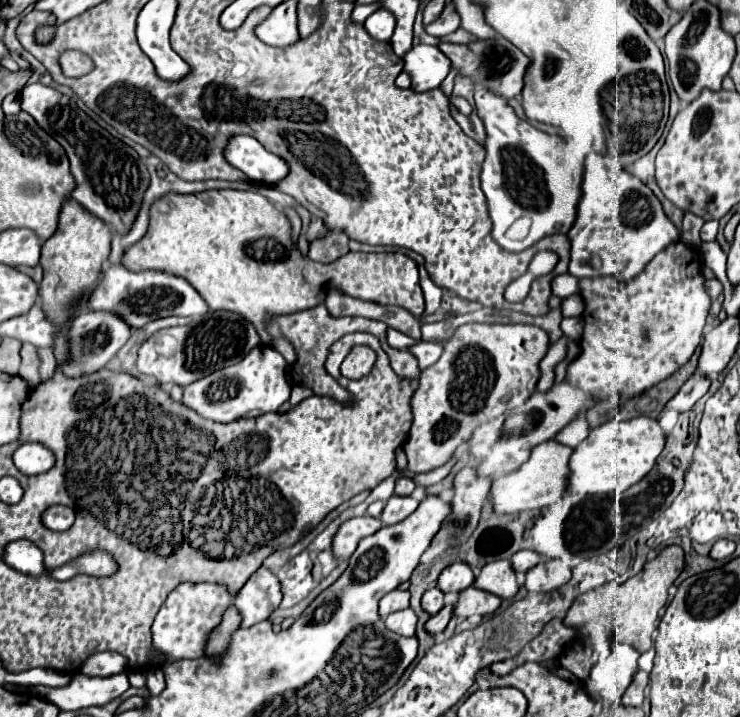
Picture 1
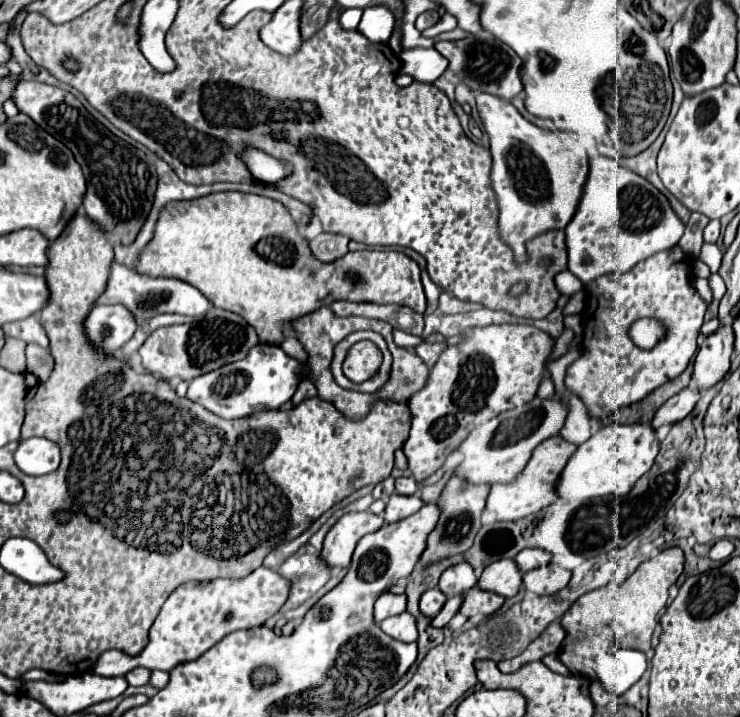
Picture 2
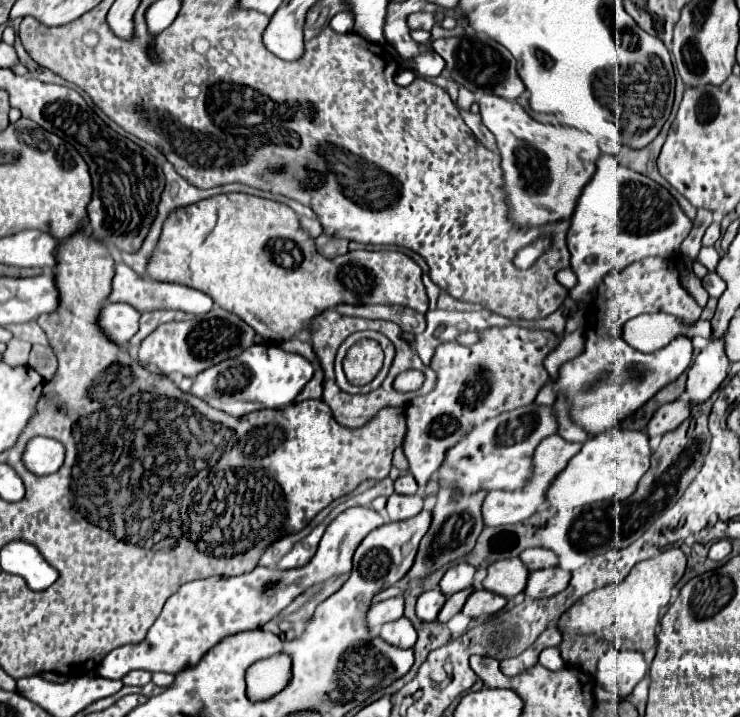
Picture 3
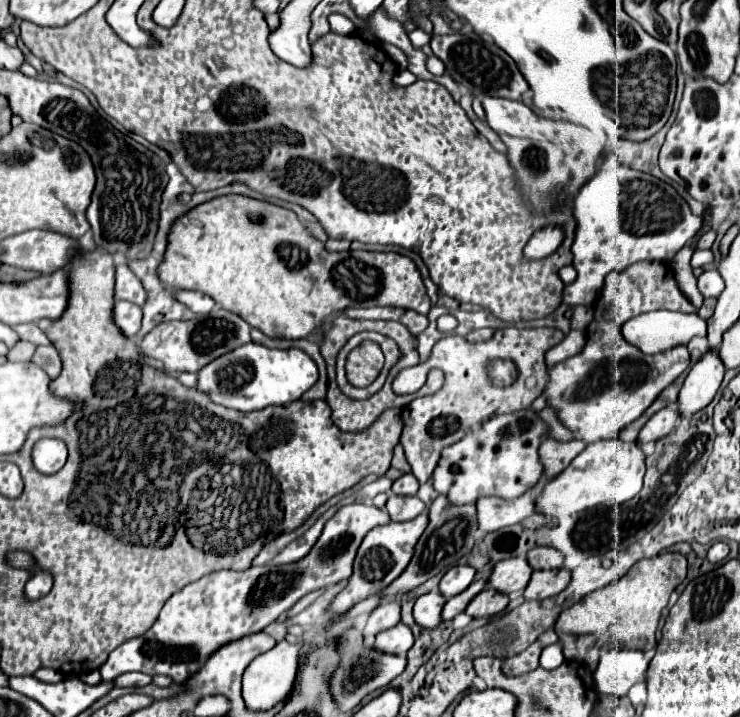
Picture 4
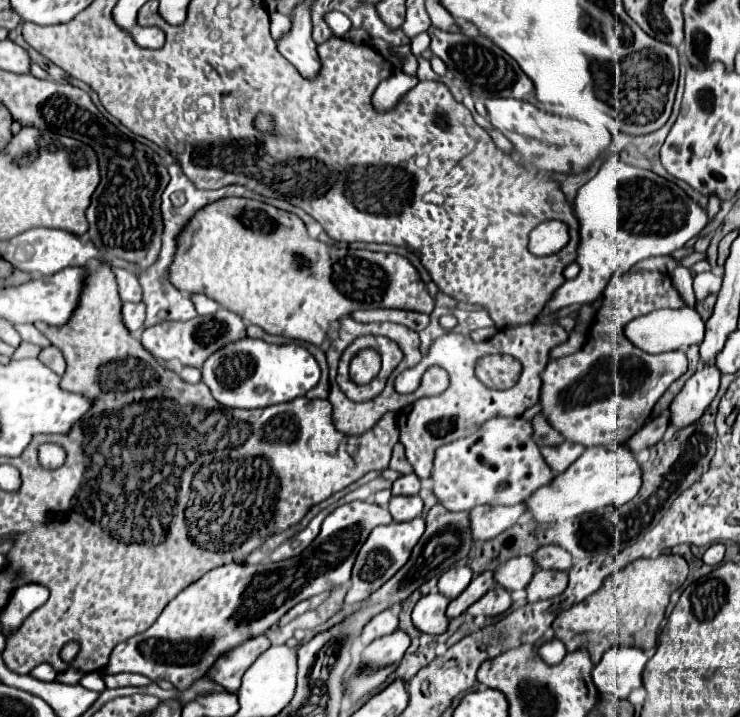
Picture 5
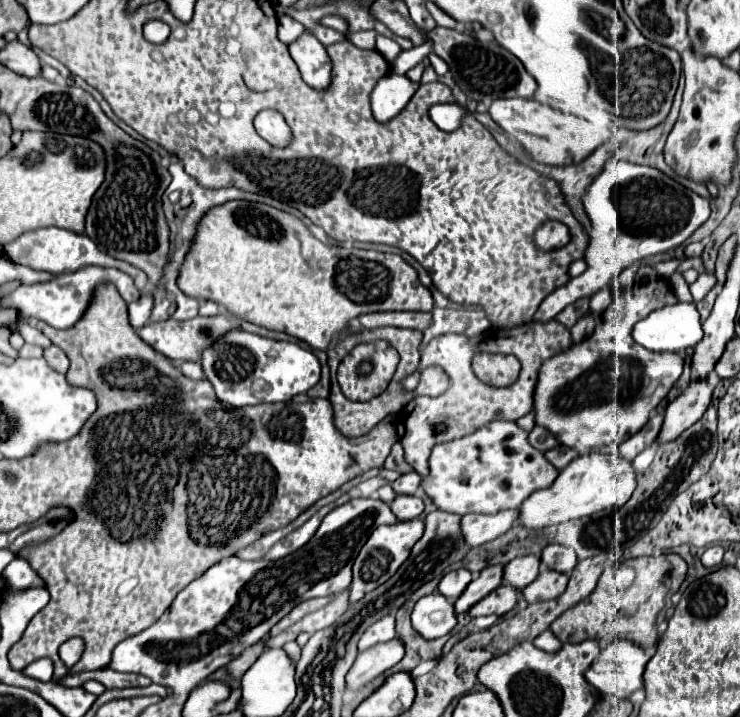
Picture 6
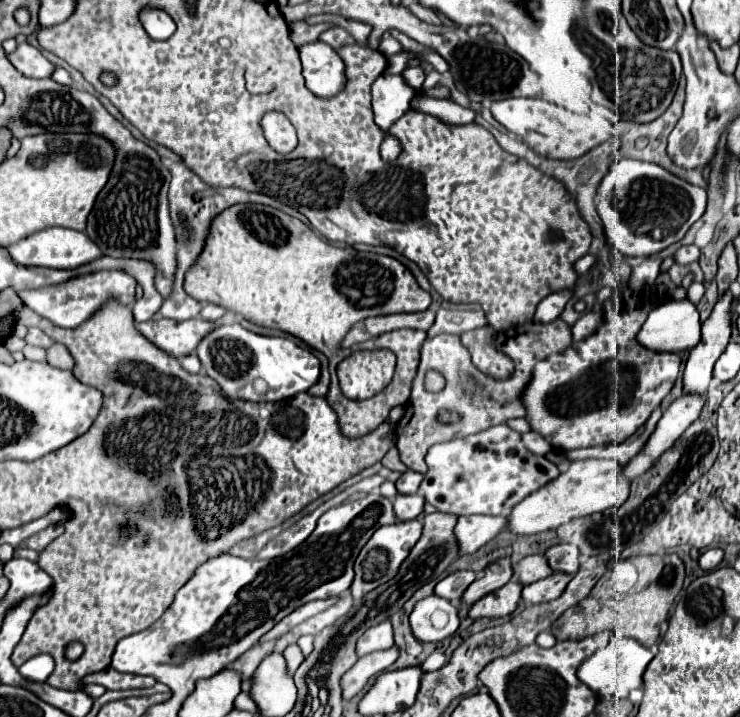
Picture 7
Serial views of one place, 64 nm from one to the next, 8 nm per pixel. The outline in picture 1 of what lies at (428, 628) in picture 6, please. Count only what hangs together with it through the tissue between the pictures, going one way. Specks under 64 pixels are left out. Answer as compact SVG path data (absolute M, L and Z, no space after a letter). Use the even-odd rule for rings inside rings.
M432 588L432 590L424 592L424 596L422 596L422 608L428 614L432 614L432 616L438 614L444 608L444 594L442 594L442 590Z

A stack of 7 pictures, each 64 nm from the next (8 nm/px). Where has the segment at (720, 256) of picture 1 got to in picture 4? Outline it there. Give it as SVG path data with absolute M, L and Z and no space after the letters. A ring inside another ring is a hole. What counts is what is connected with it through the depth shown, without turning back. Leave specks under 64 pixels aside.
M696 250L694 256L692 256L692 266L706 266L706 264L712 264L714 262L714 254L712 250Z

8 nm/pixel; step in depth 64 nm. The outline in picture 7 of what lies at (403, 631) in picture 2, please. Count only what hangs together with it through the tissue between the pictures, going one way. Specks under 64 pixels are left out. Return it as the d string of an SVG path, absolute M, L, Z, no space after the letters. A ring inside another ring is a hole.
M392 646L386 652L370 652L368 656L358 658L358 662L342 676L342 690L344 690L344 700L350 700L352 696L356 696L366 682L384 672L384 668L392 666L400 656L400 648Z

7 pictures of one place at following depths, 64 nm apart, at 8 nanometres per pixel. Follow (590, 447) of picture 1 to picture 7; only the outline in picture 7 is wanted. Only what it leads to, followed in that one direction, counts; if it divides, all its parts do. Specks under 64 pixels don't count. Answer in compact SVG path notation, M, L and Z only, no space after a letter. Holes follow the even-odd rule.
M576 460L550 484L526 496L516 504L508 516L508 530L514 534L538 534L558 528L574 518L590 516L608 510L608 506L622 506L630 494L630 480L622 466L614 460Z

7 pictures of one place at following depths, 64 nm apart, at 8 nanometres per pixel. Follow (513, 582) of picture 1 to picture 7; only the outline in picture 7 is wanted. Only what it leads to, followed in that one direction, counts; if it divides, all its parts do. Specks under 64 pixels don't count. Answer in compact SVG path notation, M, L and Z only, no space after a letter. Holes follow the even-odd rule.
M532 554L514 562L514 580L518 580L522 586L532 584L548 574L552 574L552 570L548 568L546 558L540 554Z

